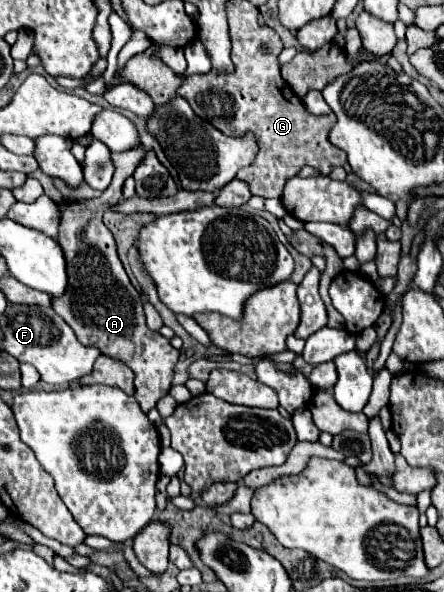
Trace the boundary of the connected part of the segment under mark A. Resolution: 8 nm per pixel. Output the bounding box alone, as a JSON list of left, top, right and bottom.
[51,145,179,413]

